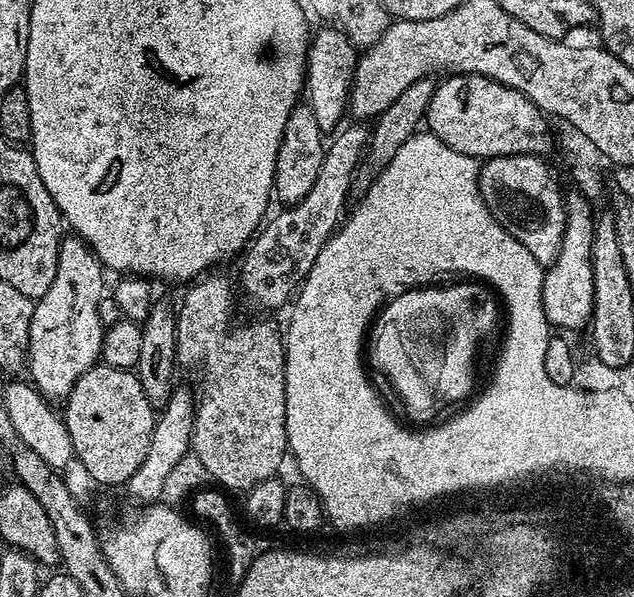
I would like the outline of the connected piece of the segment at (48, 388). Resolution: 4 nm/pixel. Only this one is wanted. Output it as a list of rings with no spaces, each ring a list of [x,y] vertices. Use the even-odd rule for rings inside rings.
[[[67,235],[59,242],[59,270],[45,295],[35,301],[35,310],[31,316],[31,326],[27,336],[25,350],[25,369],[31,372],[30,380],[35,389],[47,399],[66,399],[71,389],[83,375],[100,360],[103,352],[103,334],[105,326],[97,315],[100,297],[104,296],[103,289],[104,266],[99,264],[95,256],[82,239],[74,235]]]

